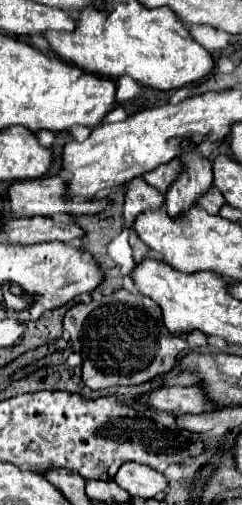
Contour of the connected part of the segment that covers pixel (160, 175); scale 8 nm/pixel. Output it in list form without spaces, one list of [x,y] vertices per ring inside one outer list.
[[[176,158],[176,162],[168,162],[168,164],[164,164],[164,166],[158,166],[158,168],[152,170],[150,174],[144,174],[144,180],[146,180],[150,186],[158,188],[162,194],[166,194],[168,188],[172,186],[172,182],[180,176],[182,168],[184,168],[184,160],[178,160],[178,158]]]

